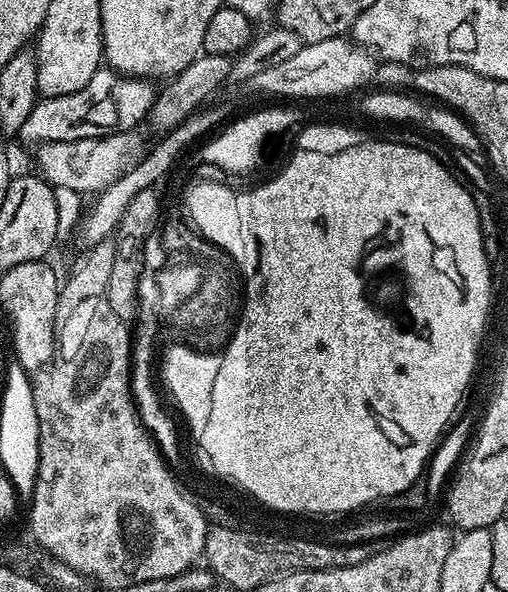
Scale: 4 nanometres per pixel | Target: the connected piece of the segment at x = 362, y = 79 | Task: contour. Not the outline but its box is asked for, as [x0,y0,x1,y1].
[252,36,375,100]

